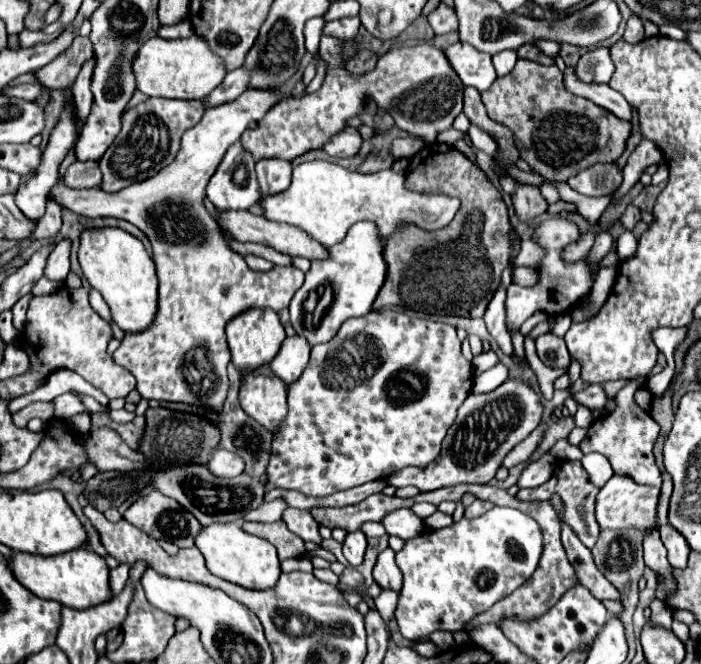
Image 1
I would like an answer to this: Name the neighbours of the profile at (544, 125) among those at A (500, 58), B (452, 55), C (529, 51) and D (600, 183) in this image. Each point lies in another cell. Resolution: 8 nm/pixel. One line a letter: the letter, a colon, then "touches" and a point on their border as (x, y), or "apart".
A: touches (511, 71)
B: touches (490, 86)
C: touches (536, 61)
D: touches (589, 166)

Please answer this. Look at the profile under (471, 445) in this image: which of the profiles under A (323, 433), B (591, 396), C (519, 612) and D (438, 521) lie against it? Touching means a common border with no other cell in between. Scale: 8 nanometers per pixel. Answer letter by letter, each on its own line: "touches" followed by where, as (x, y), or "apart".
A: touches (441, 443)
B: apart
C: touches (476, 483)
D: apart

